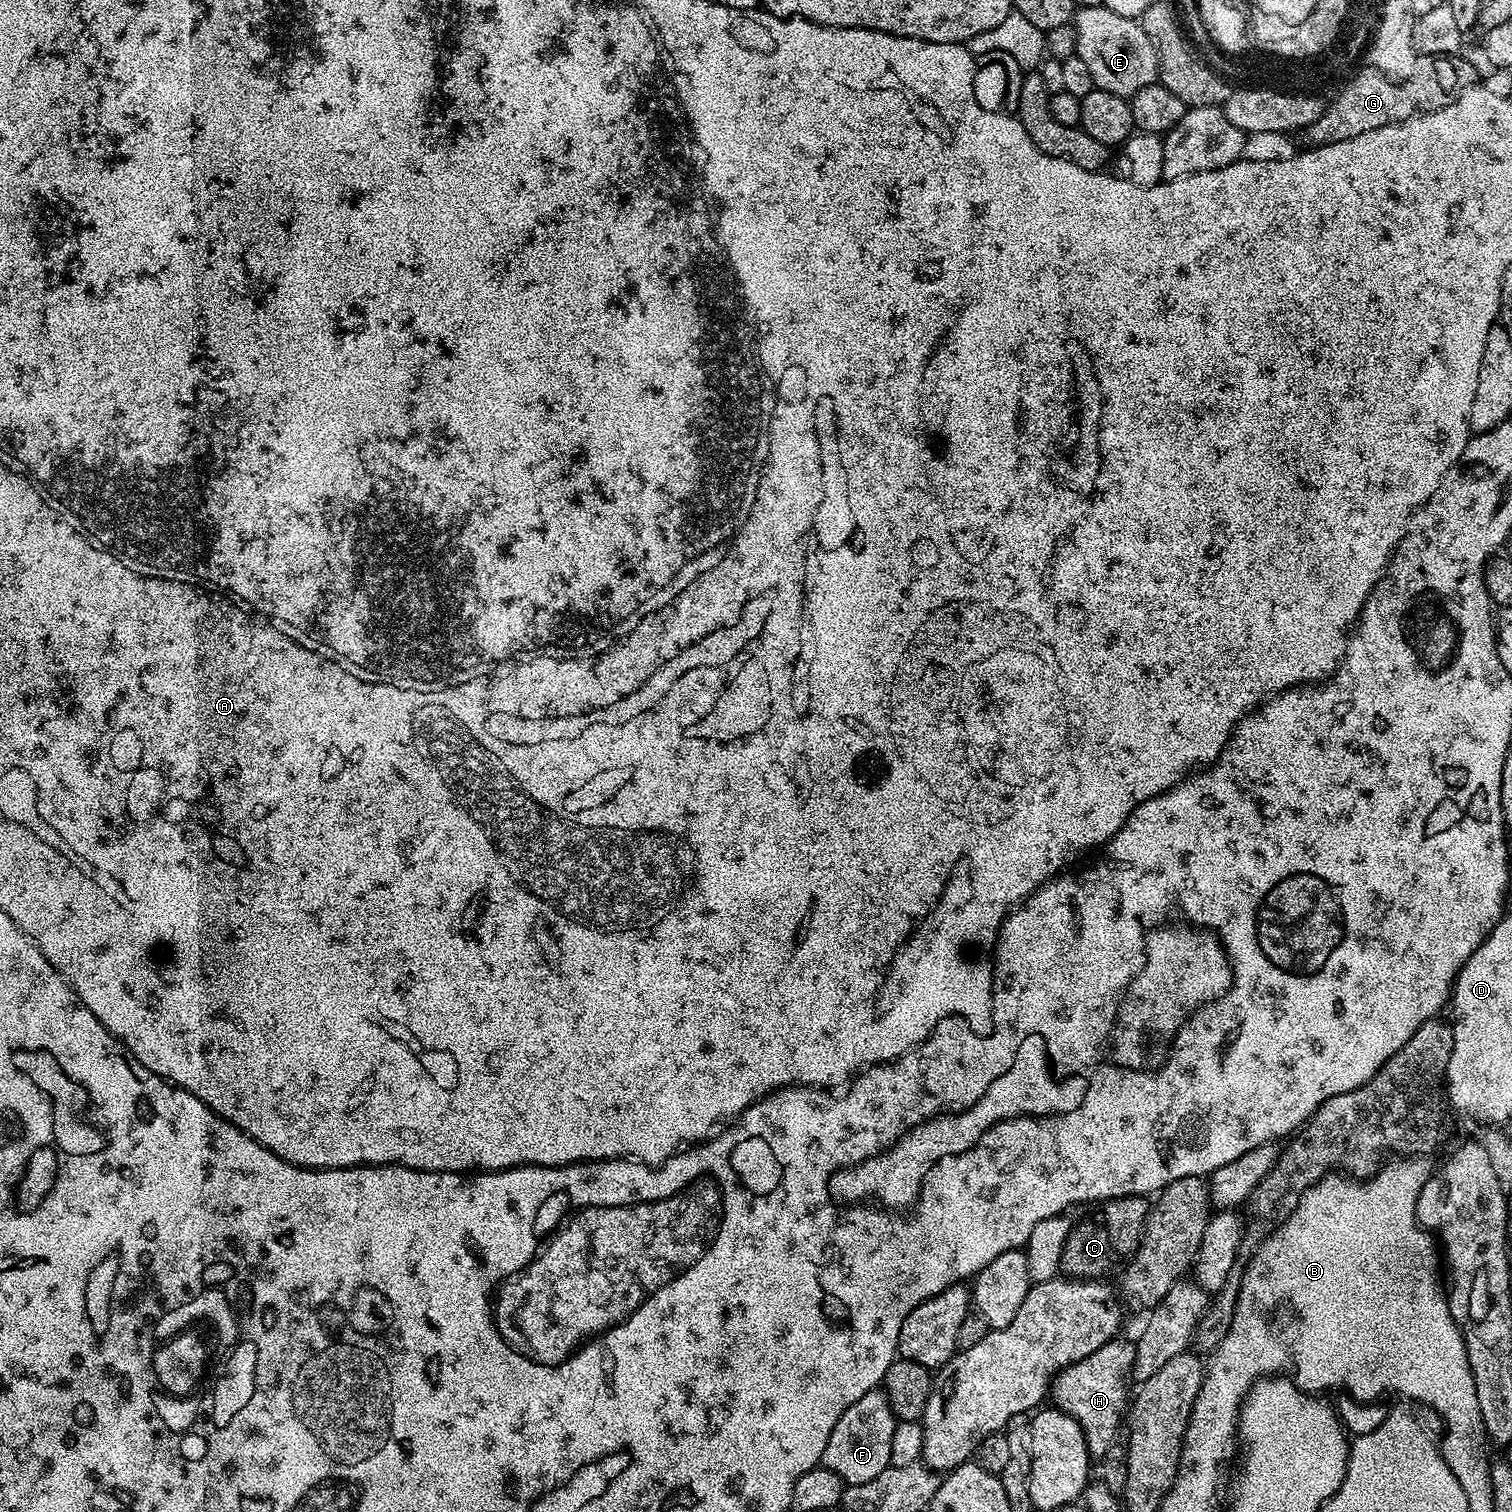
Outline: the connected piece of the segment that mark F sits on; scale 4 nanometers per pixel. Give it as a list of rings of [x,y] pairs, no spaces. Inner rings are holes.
[[[873,1390],[862,1394],[862,1398],[858,1398],[858,1402],[854,1402],[854,1406],[847,1408],[842,1418],[838,1418],[838,1426],[830,1430],[820,1464],[834,1470],[834,1474],[838,1474],[845,1485],[861,1484],[870,1482],[870,1478],[878,1478],[878,1474],[890,1466],[890,1441],[894,1438],[897,1423],[885,1392]]]

